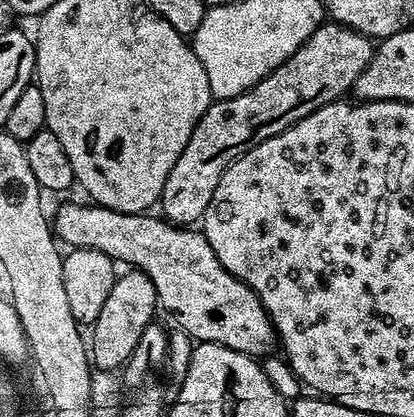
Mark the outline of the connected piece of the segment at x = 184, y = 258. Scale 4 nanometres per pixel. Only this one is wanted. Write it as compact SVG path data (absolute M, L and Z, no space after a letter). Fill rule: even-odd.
M64 202L50 225L65 247L90 248L110 256L113 262L142 270L154 284L161 311L172 318L197 343L222 344L249 358L263 360L278 346L278 335L258 294L235 278L214 256L214 248L199 229L174 226L155 213L123 214L105 206Z

